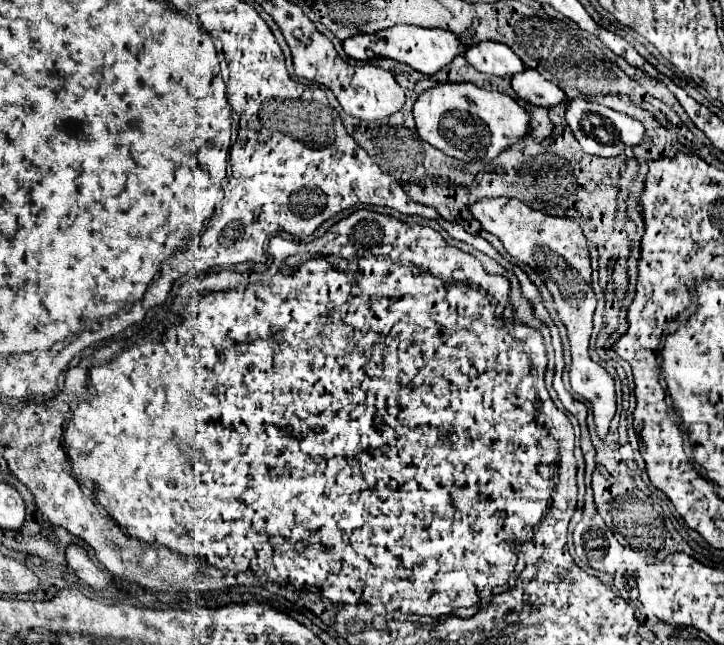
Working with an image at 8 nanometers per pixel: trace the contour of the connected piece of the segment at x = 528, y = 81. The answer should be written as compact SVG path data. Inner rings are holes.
M524 70L524 74L516 74L516 78L512 78L512 88L522 100L534 106L556 106L568 100L554 82L544 80L534 70Z

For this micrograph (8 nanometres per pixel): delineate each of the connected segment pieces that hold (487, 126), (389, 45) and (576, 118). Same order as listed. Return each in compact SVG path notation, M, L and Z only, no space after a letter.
M470 82L466 84L440 84L420 94L414 104L416 130L424 142L442 150L446 156L462 162L490 164L498 154L518 144L530 134L532 116L528 110L508 94L490 92Z
M392 26L374 34L358 34L344 40L344 52L354 60L364 60L364 54L370 54L372 58L392 58L428 76L448 66L456 56L464 54L466 50L468 46L460 42L452 32L440 28L420 28L420 26Z
M584 98L570 100L570 104L566 108L566 122L572 128L582 150L586 154L594 154L594 156L602 156L602 158L614 158L614 156L624 154L626 148L634 148L634 146L642 144L644 134L646 134L646 128L642 122L638 122L622 112L610 110L602 104L588 102Z

